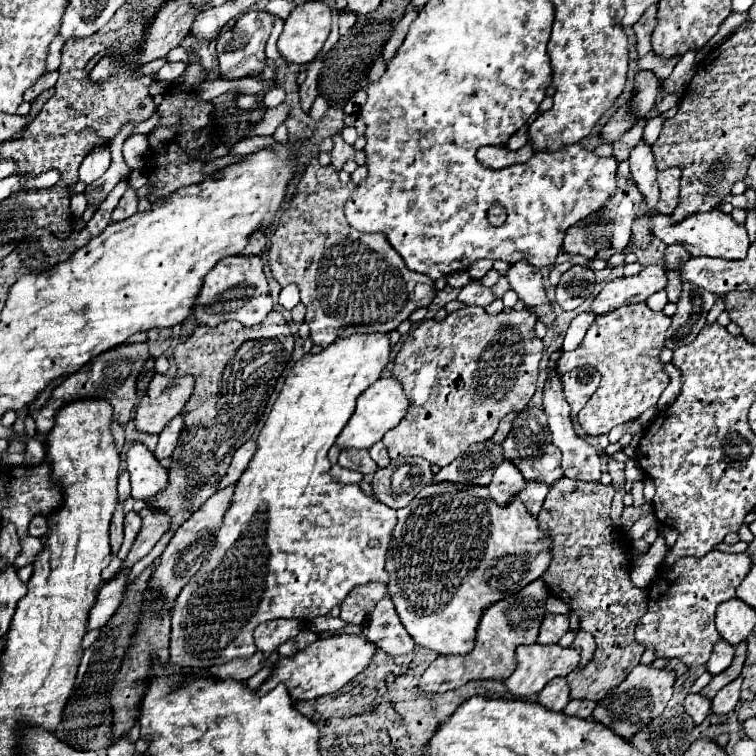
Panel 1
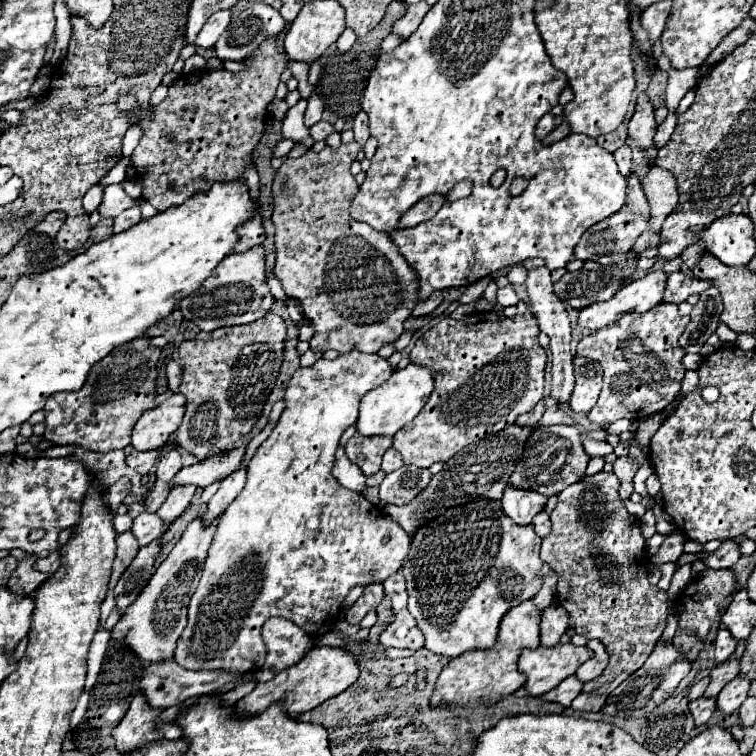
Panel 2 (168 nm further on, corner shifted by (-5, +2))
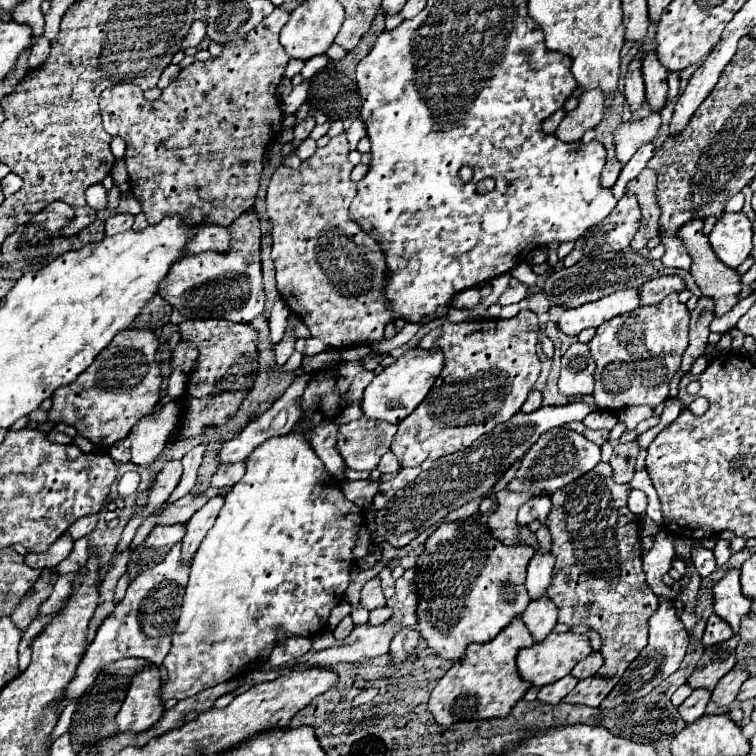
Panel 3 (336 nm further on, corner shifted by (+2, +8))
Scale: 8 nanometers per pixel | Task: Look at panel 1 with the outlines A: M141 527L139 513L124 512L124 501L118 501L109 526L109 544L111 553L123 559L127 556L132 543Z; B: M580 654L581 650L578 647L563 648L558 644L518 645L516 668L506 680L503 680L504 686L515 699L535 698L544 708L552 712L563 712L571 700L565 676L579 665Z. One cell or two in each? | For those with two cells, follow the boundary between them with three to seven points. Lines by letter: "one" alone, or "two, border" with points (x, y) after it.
A: two, border (125, 513), (122, 520), (122, 540), (116, 552), (117, 554)
B: two, border (564, 677), (554, 677), (535, 698)

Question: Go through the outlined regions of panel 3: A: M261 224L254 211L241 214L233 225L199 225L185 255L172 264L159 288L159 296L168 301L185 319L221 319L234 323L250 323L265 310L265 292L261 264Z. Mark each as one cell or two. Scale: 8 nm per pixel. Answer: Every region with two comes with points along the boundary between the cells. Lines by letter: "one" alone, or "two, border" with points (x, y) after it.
A: two, border (231, 225), (229, 246), (226, 250), (206, 250), (185, 255)

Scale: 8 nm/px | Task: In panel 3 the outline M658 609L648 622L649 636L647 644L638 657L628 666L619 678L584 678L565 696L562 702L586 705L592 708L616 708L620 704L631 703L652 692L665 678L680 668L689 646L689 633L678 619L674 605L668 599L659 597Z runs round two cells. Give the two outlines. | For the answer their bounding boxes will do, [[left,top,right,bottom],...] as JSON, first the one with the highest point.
[[599,597,689,708],[562,678,619,709]]

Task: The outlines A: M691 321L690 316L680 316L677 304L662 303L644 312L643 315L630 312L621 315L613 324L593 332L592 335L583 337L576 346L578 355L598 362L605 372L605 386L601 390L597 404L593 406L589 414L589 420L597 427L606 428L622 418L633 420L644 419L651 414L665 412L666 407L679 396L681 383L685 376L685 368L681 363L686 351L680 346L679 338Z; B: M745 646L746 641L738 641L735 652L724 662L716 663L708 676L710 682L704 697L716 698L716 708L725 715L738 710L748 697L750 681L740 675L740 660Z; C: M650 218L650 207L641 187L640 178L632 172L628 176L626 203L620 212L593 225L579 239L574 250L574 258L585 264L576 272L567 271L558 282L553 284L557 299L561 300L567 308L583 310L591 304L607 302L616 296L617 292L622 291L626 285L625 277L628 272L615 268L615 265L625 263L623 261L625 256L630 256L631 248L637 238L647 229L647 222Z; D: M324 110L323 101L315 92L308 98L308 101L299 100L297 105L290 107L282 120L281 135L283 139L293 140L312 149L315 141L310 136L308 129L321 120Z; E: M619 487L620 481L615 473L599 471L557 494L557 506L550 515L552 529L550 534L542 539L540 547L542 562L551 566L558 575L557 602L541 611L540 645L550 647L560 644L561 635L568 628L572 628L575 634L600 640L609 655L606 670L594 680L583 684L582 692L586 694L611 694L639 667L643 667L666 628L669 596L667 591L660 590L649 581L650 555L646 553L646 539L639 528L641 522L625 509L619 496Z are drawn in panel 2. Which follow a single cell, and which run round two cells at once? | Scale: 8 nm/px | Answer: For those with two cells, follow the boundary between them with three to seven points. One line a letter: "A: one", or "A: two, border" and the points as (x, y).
A: one
B: two, border (739, 675), (733, 677), (718, 692), (716, 697)
C: two, border (584, 262), (592, 259), (601, 264), (614, 265)
D: two, border (308, 101), (303, 114), (304, 125), (308, 128)
E: two, border (557, 601), (566, 611), (568, 627)

